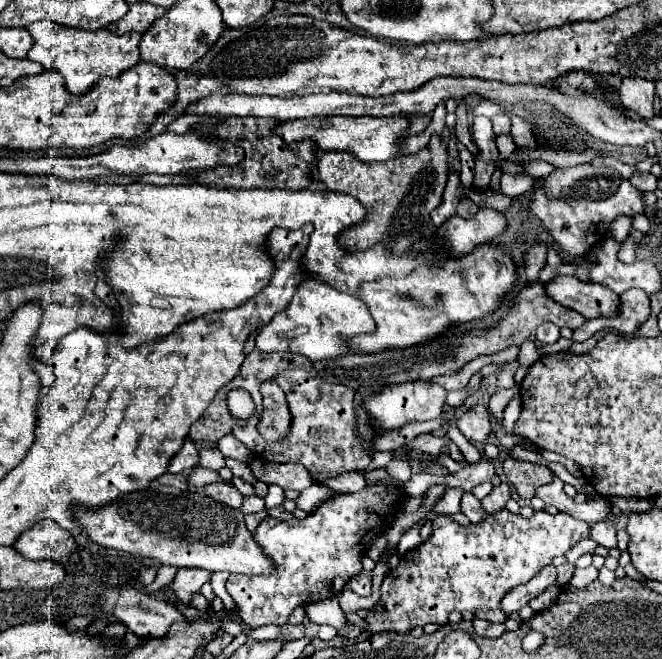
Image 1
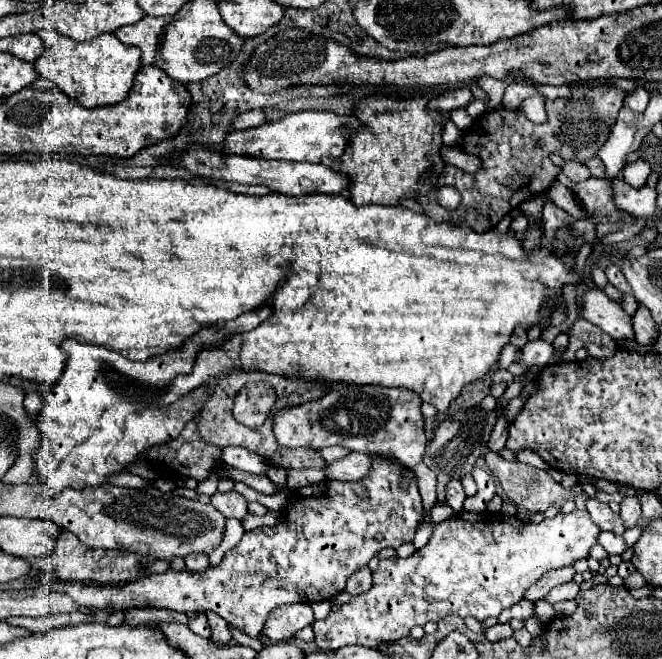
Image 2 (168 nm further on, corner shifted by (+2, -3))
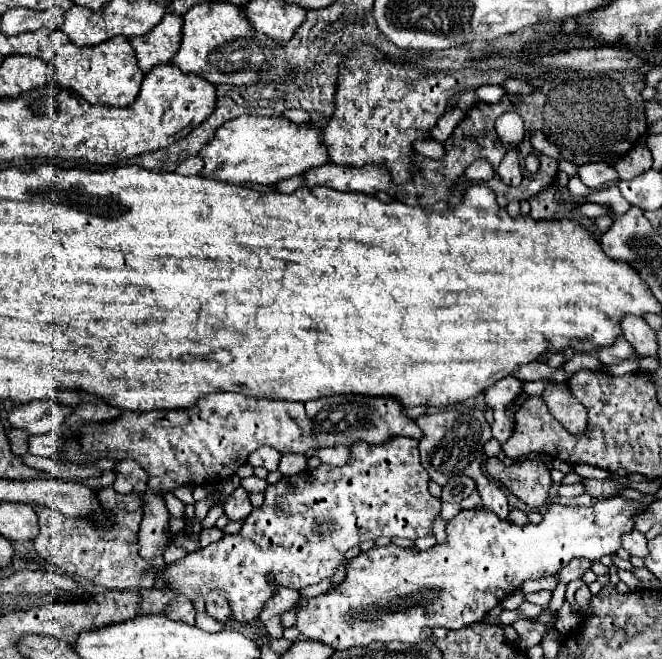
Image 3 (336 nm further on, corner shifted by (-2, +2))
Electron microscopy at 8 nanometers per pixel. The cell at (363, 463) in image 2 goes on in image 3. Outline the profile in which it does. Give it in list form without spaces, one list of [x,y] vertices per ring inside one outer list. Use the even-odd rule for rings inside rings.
[[[333,446],[333,448],[323,448],[317,452],[317,456],[321,458],[323,464],[329,464],[329,466],[343,466],[347,464],[351,452],[347,446]]]

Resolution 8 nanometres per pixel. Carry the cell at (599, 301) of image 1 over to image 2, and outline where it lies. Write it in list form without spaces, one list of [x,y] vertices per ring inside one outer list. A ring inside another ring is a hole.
[[[593,287],[587,293],[583,293],[581,315],[583,319],[601,327],[613,339],[621,339],[621,337],[633,339],[631,317],[621,309],[619,303],[607,299],[607,295],[599,287]]]

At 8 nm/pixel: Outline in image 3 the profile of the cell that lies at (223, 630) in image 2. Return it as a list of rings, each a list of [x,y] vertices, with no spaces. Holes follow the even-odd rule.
[[[215,590],[215,594],[209,594],[205,598],[205,604],[207,604],[207,612],[217,618],[217,620],[223,620],[223,622],[229,622],[229,616],[231,616],[231,606],[227,602],[227,598],[223,594],[219,594]]]

